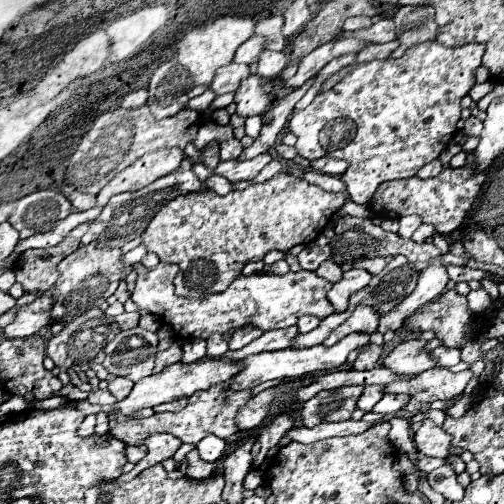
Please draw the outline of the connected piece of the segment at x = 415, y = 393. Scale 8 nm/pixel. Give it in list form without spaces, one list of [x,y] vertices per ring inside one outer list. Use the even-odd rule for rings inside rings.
[[[436,366],[410,380],[396,380],[390,386],[384,386],[384,394],[408,394],[410,402],[404,410],[416,414],[422,404],[430,404],[434,400],[448,400],[462,394],[472,376],[472,370],[452,372],[448,368]]]

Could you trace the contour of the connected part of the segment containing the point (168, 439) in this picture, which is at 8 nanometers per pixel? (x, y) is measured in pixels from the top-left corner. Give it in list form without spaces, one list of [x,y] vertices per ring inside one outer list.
[[[152,434],[146,438],[146,448],[148,448],[148,454],[138,462],[129,473],[123,473],[117,480],[118,484],[123,484],[136,477],[136,474],[140,470],[146,470],[154,464],[160,464],[164,462],[166,458],[172,458],[176,454],[176,450],[179,449],[182,442],[176,436],[172,434]]]

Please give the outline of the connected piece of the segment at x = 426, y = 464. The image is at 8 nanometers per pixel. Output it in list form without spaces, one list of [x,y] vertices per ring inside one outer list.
[[[424,454],[418,456],[418,468],[420,468],[422,472],[432,472],[432,470],[436,470],[436,468],[440,468],[440,466],[444,466],[444,460],[442,460],[442,458],[428,458],[428,456],[424,456]]]

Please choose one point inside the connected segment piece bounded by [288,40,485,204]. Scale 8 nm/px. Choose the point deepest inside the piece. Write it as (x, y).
(388, 118)

